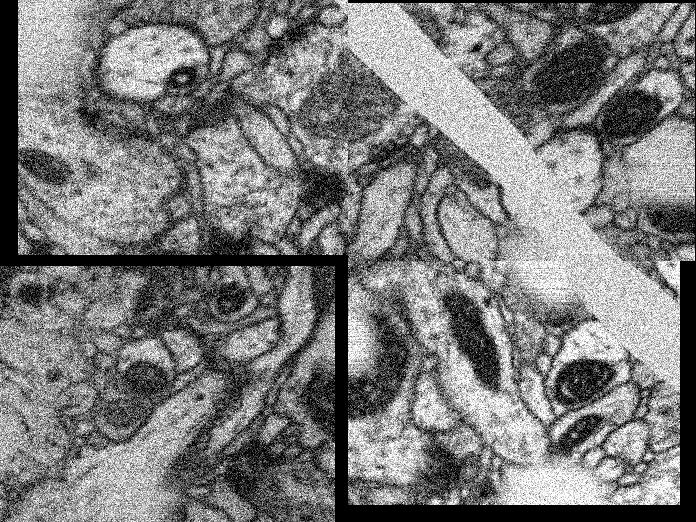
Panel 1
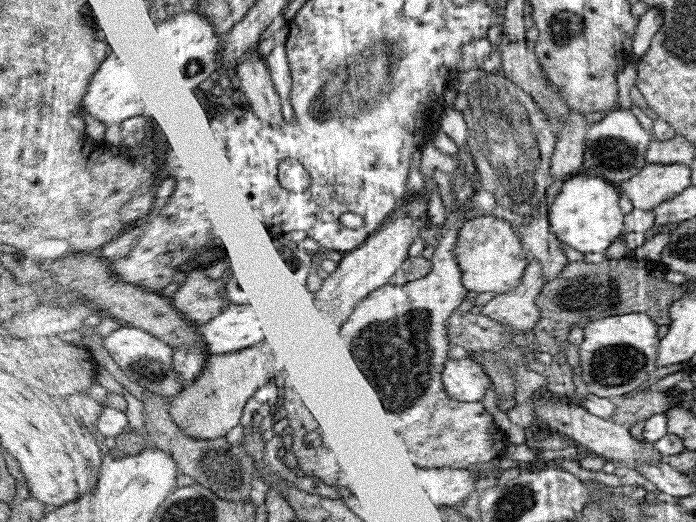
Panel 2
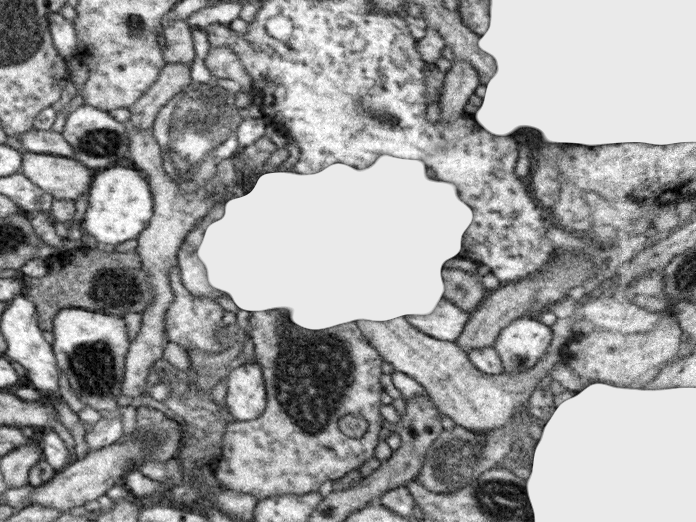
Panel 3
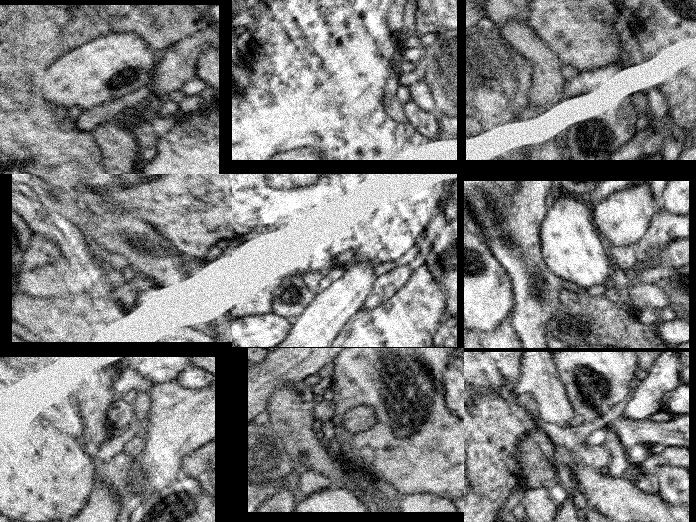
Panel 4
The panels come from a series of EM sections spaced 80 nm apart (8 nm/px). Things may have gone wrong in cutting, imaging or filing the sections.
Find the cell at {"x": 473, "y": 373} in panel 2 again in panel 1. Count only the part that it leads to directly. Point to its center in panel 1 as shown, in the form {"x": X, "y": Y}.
{"x": 432, "y": 409}

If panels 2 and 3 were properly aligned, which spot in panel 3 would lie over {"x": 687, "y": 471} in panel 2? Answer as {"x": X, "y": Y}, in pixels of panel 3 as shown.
{"x": 29, "y": 506}

